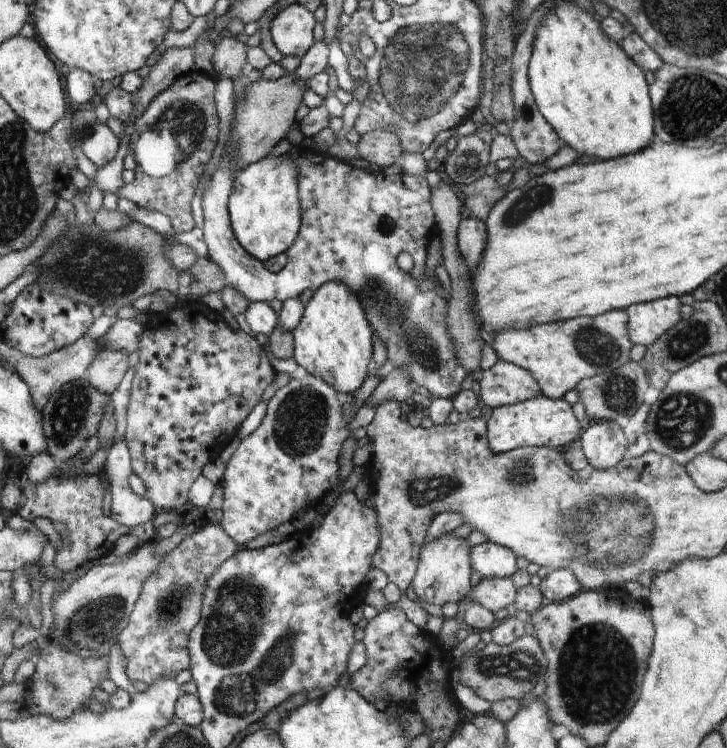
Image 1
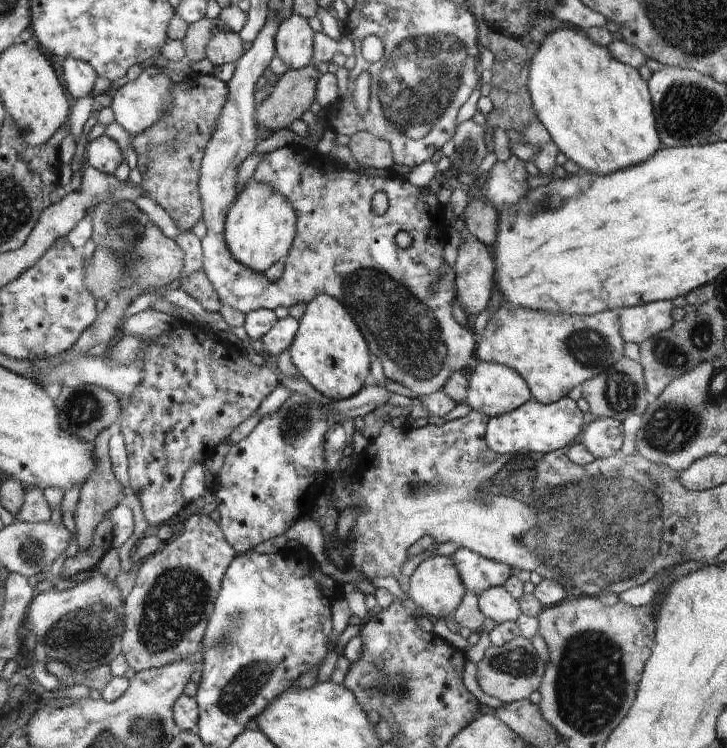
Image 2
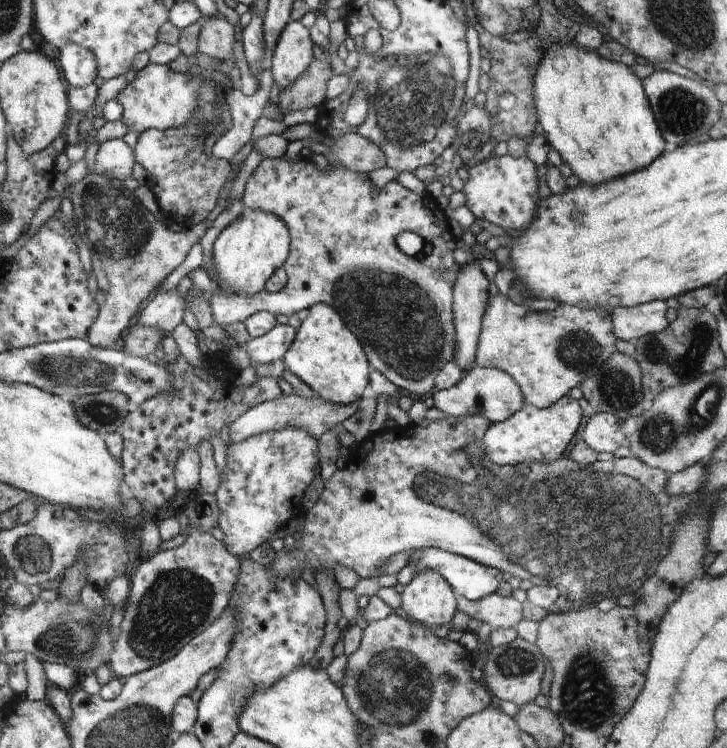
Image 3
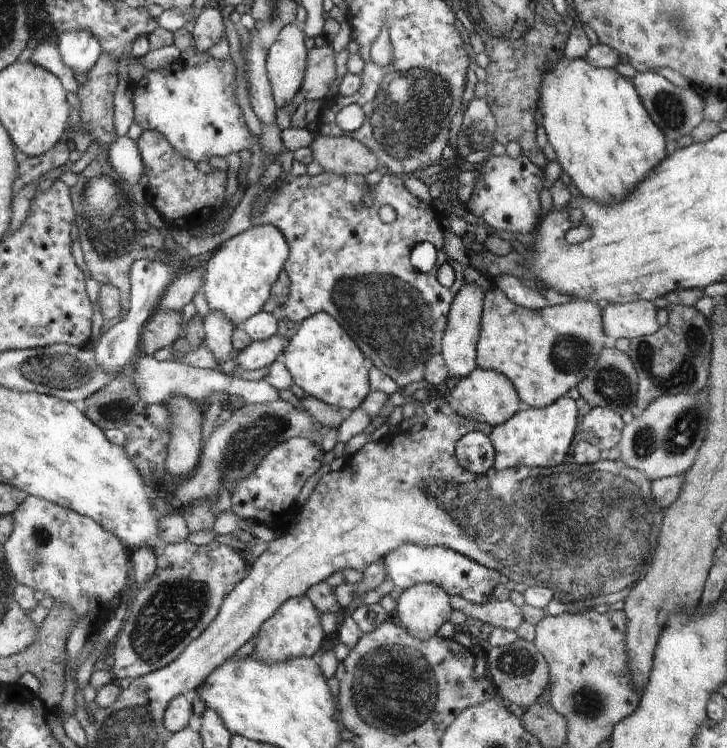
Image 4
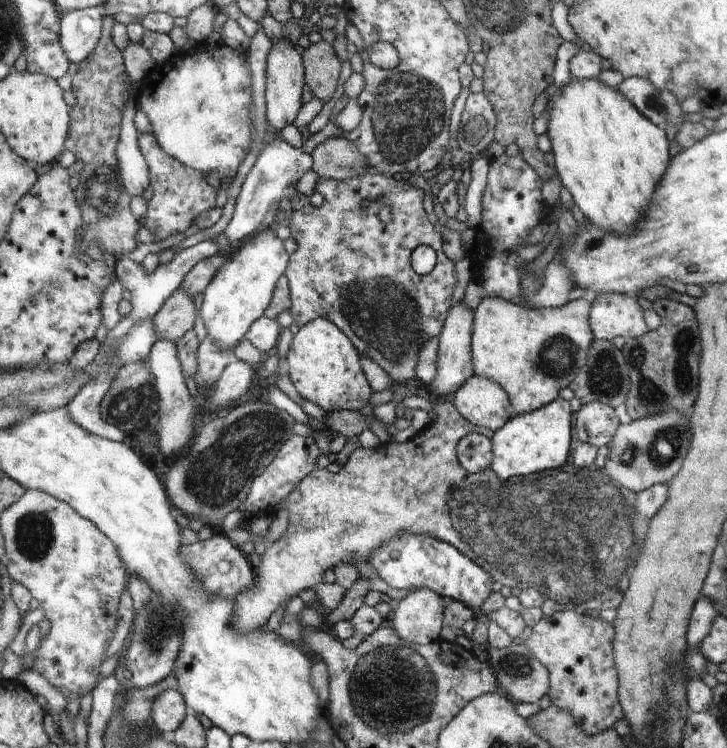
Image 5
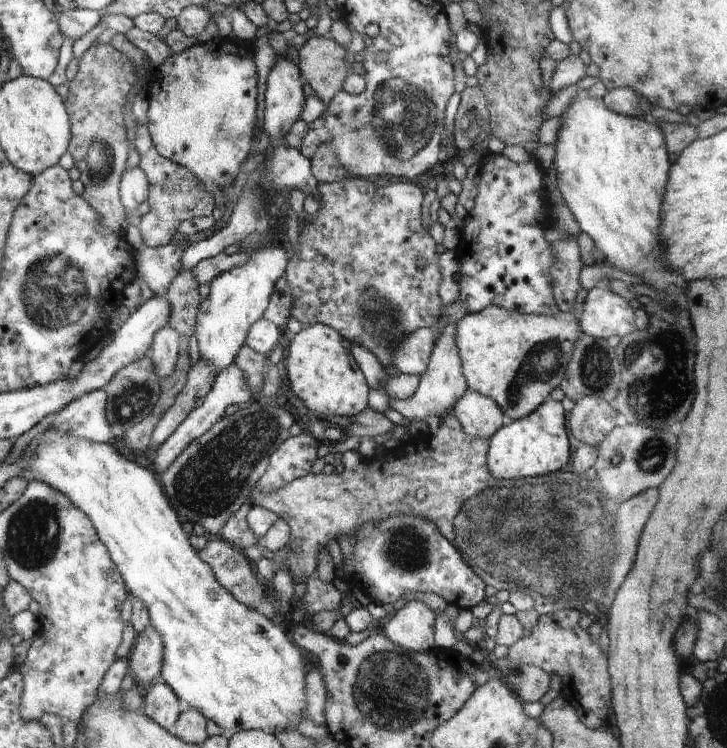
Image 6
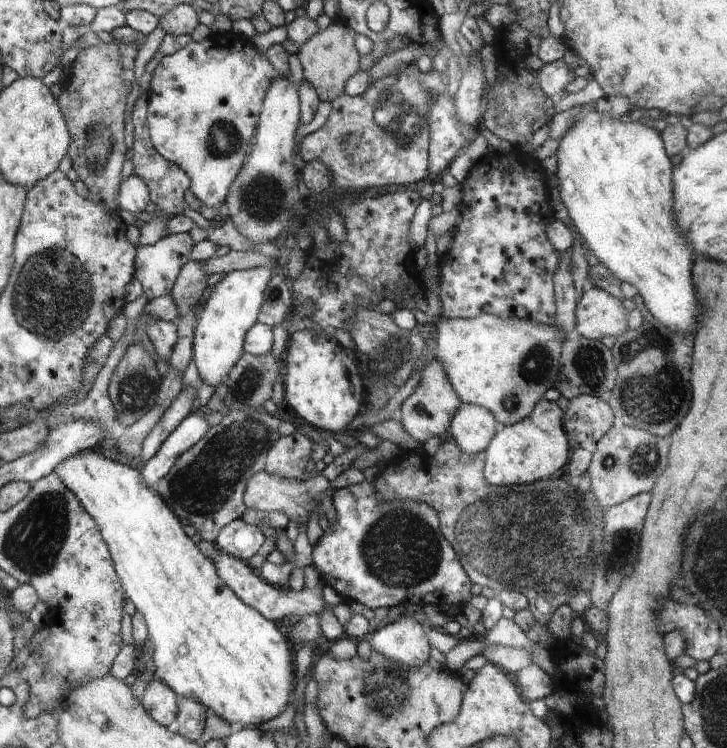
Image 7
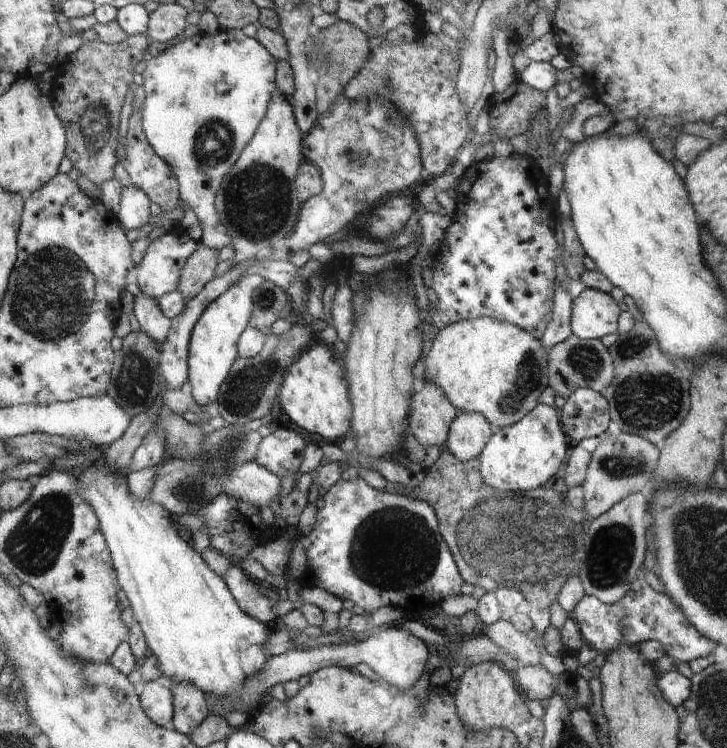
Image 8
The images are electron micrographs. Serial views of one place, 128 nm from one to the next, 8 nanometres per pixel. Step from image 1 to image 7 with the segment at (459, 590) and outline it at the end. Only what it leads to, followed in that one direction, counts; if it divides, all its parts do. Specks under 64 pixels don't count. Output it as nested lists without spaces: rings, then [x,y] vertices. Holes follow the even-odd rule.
[[[402,616],[398,621],[369,633],[363,647],[384,654],[394,662],[410,668],[426,664],[430,654],[430,640],[417,618]]]

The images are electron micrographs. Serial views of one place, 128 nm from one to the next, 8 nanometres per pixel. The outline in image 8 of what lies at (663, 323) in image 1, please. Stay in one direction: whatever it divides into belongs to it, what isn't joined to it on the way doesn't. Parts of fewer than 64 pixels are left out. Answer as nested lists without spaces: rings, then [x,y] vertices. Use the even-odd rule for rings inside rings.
[[[586,288],[572,301],[572,332],[581,339],[601,339],[616,332],[618,314],[618,304],[605,291]]]

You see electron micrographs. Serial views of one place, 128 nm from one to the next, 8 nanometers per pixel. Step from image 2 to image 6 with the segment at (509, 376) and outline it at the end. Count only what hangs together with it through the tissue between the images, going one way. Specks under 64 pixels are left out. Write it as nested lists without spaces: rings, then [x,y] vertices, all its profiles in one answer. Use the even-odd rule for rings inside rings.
[[[468,390],[453,409],[462,427],[470,438],[489,438],[502,426],[510,424],[512,420],[498,408],[498,404],[478,392]]]

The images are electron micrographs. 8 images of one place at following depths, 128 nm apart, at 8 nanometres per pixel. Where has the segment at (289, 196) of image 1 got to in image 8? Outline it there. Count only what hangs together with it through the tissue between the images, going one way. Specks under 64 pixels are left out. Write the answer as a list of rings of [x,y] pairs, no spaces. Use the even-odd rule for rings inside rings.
[[[256,273],[242,274],[240,280],[234,286],[230,286],[216,300],[213,300],[196,321],[190,337],[189,379],[187,381],[190,382],[192,388],[192,398],[200,406],[206,406],[212,400],[217,400],[221,386],[225,384],[229,378],[229,373],[232,372],[232,362],[240,359],[239,340],[241,334],[249,328],[253,309],[256,306],[255,292],[258,286],[264,282],[265,278],[262,275]]]

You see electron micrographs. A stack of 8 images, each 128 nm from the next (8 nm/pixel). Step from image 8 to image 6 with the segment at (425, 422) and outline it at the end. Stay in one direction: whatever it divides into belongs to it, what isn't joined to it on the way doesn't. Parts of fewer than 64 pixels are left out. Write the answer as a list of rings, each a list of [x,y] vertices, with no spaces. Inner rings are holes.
[[[448,323],[441,330],[440,336],[435,342],[428,368],[420,376],[420,383],[414,395],[407,399],[390,398],[390,406],[400,412],[408,421],[424,422],[428,416],[441,418],[444,414],[450,413],[450,410],[456,408],[457,402],[465,396],[466,392],[468,392],[468,382],[463,369],[461,348],[458,347],[458,326]]]

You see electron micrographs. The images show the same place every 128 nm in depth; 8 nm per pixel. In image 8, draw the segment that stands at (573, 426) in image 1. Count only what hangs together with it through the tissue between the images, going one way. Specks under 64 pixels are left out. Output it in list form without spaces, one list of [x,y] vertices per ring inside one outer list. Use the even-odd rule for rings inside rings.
[[[538,402],[536,408],[521,421],[502,429],[495,428],[478,457],[478,461],[481,463],[482,478],[494,490],[502,490],[507,493],[510,490],[514,490],[516,493],[526,492],[526,490],[534,490],[538,486],[548,484],[548,480],[558,472],[558,468],[560,468],[560,464],[564,462],[564,456],[566,456],[566,438],[562,434],[563,430],[560,430],[560,425],[559,414],[556,414],[556,410],[550,408],[548,404]]]

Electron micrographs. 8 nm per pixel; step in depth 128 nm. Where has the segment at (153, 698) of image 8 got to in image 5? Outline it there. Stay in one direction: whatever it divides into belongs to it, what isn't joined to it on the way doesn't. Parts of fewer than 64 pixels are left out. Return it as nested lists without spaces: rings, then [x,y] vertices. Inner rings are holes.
[[[175,687],[160,692],[153,708],[155,730],[157,732],[175,731],[186,718],[186,709],[183,696]]]

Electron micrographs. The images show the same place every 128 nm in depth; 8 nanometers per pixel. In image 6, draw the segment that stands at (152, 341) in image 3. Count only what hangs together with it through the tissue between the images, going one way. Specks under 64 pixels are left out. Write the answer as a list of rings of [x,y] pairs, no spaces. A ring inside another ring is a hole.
[[[181,270],[168,285],[168,326],[178,332],[183,340],[188,340],[197,332],[197,314],[202,301],[198,293],[199,284],[193,271]]]

